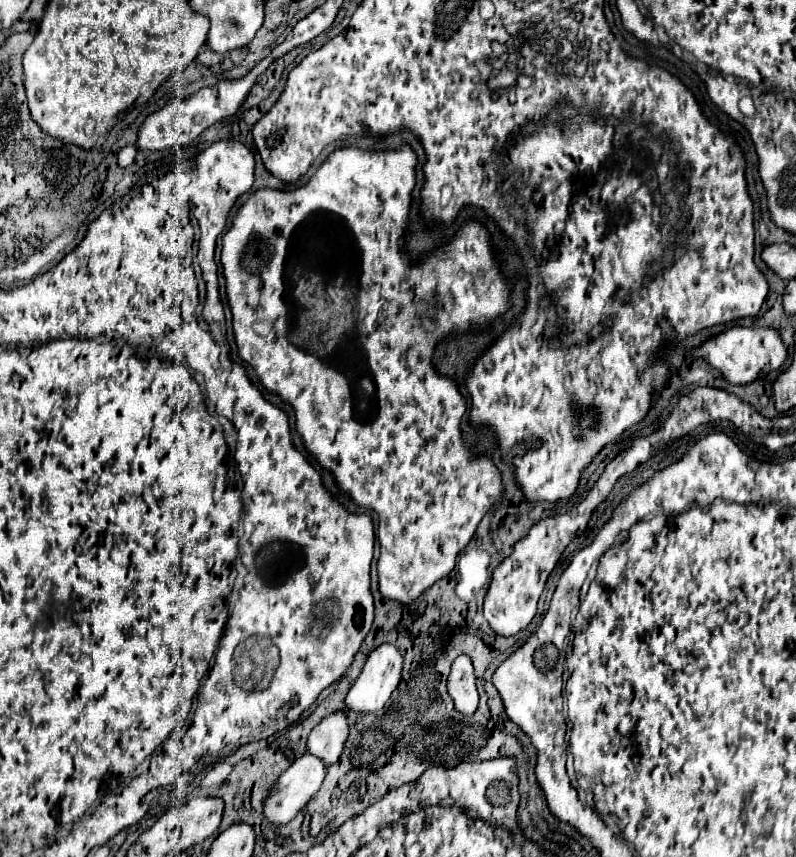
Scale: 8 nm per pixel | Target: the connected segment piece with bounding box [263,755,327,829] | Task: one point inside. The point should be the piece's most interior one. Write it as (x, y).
(292, 791)

